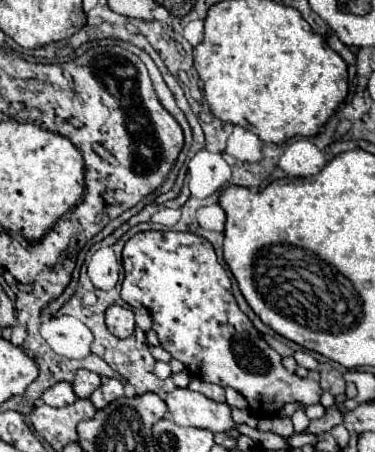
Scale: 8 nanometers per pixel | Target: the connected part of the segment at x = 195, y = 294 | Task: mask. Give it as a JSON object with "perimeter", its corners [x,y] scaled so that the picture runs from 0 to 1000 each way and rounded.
{"perimeter":[[[368,513],[352,522],[325,558],[331,624],[325,624],[325,664],[357,681],[395,681],[405,699],[405,730],[427,748],[427,765],[480,796],[512,836],[565,845],[581,854],[619,854],[635,863],[667,894],[667,916],[704,925],[731,920],[763,889],[811,889],[848,894],[859,858],[848,850],[848,823],[821,823],[816,836],[773,827],[752,810],[752,788],[725,774],[699,739],[677,726],[661,699],[635,681],[619,655],[619,624],[603,597],[587,588],[565,540],[507,513]]]}

